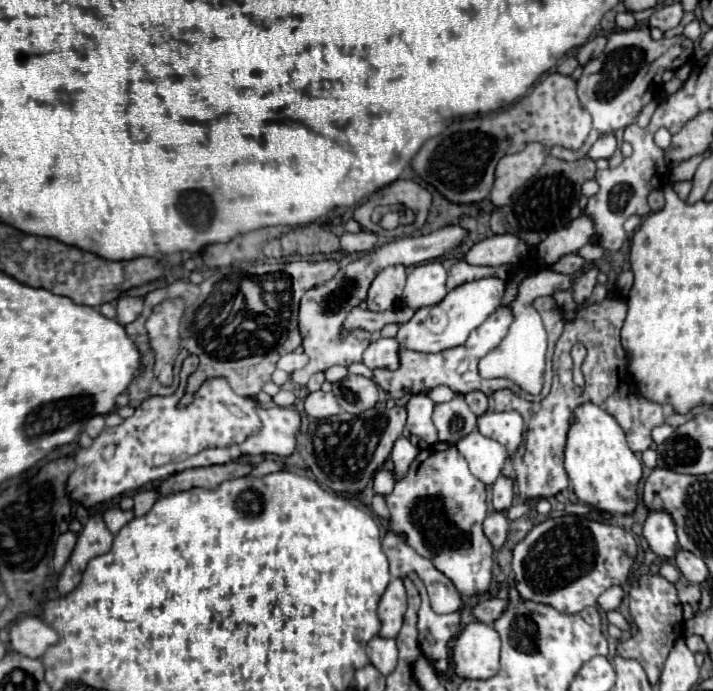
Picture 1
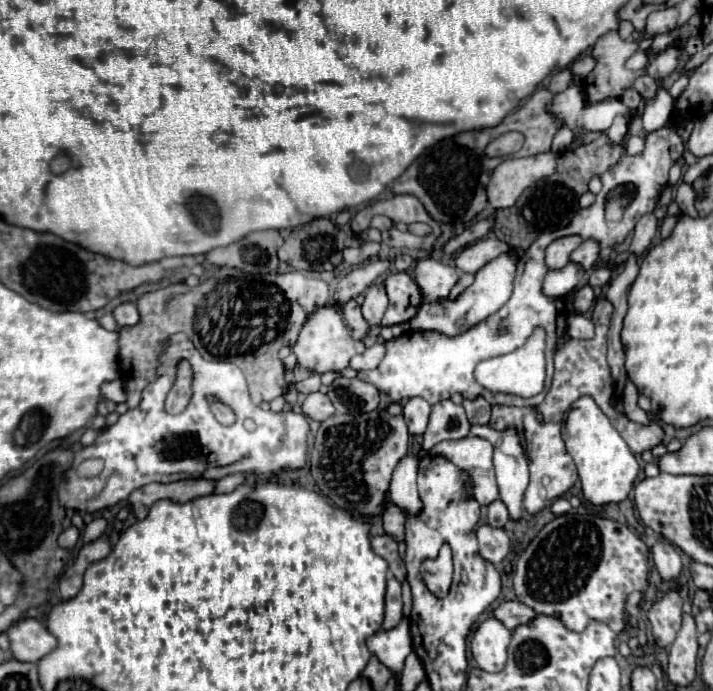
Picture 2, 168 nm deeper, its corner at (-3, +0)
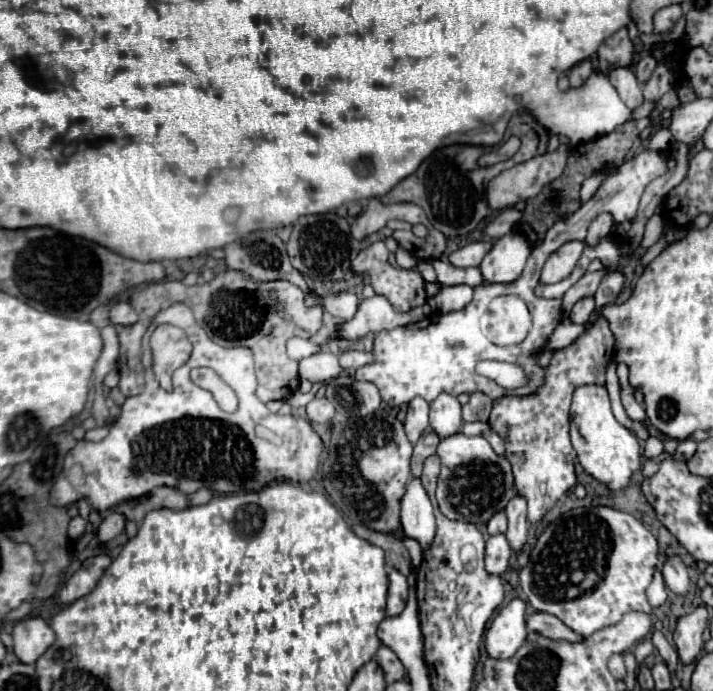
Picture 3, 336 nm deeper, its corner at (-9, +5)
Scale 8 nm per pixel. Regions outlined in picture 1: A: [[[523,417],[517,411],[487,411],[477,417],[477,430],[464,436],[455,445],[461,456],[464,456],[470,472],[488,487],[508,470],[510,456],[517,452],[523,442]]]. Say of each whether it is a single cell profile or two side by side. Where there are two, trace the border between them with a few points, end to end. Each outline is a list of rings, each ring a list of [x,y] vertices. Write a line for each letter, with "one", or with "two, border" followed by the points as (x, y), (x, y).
A: two, border (477, 430), (497, 440), (510, 455)

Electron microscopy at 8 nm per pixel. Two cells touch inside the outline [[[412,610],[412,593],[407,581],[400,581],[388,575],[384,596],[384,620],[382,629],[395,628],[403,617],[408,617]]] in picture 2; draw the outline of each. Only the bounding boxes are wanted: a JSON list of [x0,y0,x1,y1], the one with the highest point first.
[[382,574,404,630],[402,581,412,617]]

